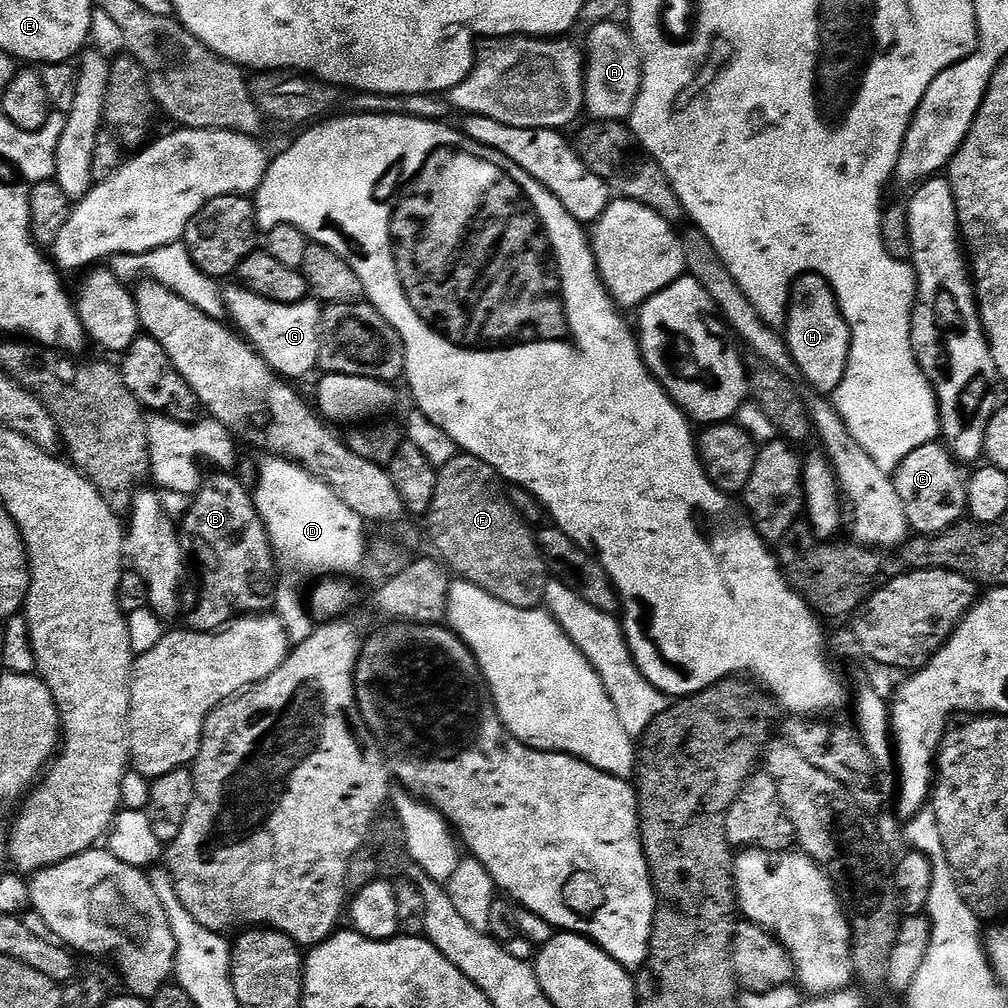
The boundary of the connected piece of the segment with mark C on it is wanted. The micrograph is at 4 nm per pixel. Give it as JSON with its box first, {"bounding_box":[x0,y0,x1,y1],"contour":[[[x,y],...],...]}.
{"bounding_box":[894,443,968,534],"contour":[[[943,443],[918,446],[897,466],[894,479],[898,498],[906,510],[909,529],[916,534],[935,534],[965,519],[968,490],[965,477],[960,477],[961,465]]]}

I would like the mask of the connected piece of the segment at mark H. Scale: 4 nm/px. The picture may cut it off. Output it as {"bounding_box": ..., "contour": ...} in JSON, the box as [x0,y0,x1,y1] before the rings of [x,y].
{"bounding_box":[784,272,851,395],"contour":[[[805,272],[796,277],[788,294],[788,307],[786,307],[784,337],[792,360],[796,364],[799,375],[814,388],[817,395],[833,395],[845,376],[845,368],[849,360],[849,346],[851,336],[848,324],[840,310],[840,305],[833,294],[832,288],[824,278],[815,272]]]}

